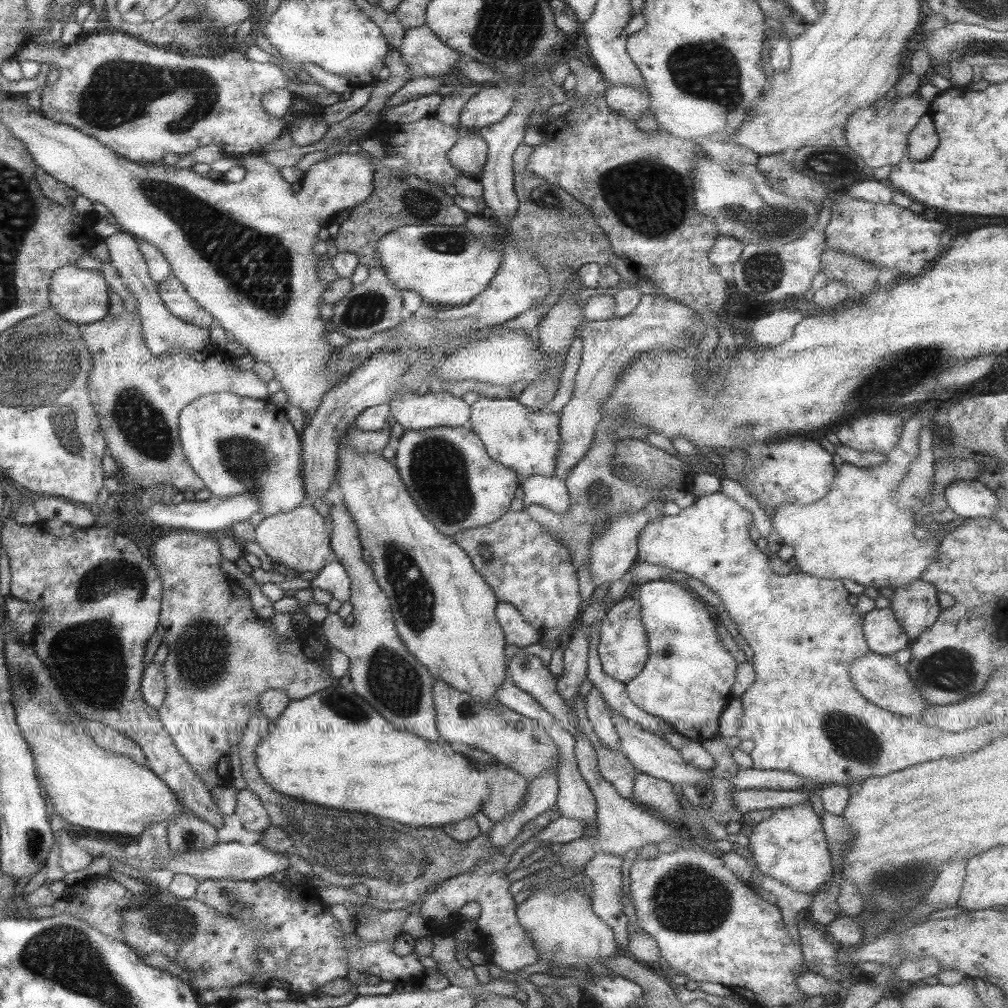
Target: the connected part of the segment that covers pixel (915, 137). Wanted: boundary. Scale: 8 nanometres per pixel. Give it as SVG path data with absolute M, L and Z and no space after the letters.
M926 114L920 117L907 142L908 159L912 162L923 162L936 151L939 137L931 116Z

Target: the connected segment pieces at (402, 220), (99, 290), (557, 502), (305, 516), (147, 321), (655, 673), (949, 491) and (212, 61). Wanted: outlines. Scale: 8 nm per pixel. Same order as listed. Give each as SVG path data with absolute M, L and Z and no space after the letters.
M381 165L377 166L373 178L372 195L363 204L350 210L350 216L340 225L334 238L338 252L354 253L359 262L369 269L383 268L376 246L384 234L408 224L460 226L468 219L469 214L458 208L453 198L433 183Z
M76 265L57 269L53 273L48 294L50 308L56 315L79 326L98 322L109 314L108 283L101 270L82 269Z
M534 474L520 483L524 491L523 503L526 507L547 509L552 513L568 513L570 496L566 483L556 475L542 476Z
M309 503L274 516L264 517L255 527L255 542L270 556L274 563L301 572L320 572L326 565L325 558L332 552L331 531L328 518Z
M121 230L104 239L110 260L120 278L130 290L130 294L134 296L137 302L135 312L140 316L142 324L142 336L148 350L152 352L152 356L168 355L168 350L178 348L178 350L196 350L205 351L205 346L211 344L210 326L208 328L198 328L194 324L188 324L180 318L176 318L162 302L156 283L149 278L146 261L144 255L140 251L140 242L132 234L124 233Z
M654 580L639 585L638 604L640 619L644 626L649 658L643 670L630 682L624 684L630 700L652 716L662 718L676 733L682 734L690 741L712 740L718 735L720 715L734 698L731 689L736 680L738 662L726 650L719 638L717 619L713 609L686 584L670 580Z
M956 480L946 487L944 496L957 516L972 519L994 518L994 511L1000 507L996 493L976 480Z
M105 29L68 46L56 44L50 38L43 44L28 42L18 47L14 58L52 64L60 72L56 82L47 84L42 92L41 112L46 118L67 123L92 136L120 157L138 164L159 164L170 153L185 156L208 144L216 144L224 154L233 157L261 150L278 139L284 127L284 119L274 118L262 110L262 96L272 88L285 88L290 93L305 95L322 106L330 106L341 100L338 93L323 91L318 84L290 80L286 70L280 66L251 61L246 54L228 52L216 58L184 58L180 54L154 48L126 33Z

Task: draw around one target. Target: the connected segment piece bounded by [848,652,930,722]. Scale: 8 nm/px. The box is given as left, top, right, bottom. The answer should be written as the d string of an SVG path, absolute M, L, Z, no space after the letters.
M871 653L857 658L848 665L848 675L857 692L884 710L896 713L898 716L912 718L918 722L922 720L922 713L930 704L926 698L912 685L907 670L896 661L893 656L879 656Z

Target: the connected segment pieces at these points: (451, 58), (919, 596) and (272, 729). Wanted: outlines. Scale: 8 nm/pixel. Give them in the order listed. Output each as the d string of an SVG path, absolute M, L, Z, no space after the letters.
M428 26L406 28L399 47L412 79L439 77L452 71L461 54L444 44Z
M922 579L894 589L890 608L911 641L931 629L943 612L937 594L938 589Z
M351 683L344 687L331 685L329 688L320 690L320 692L311 696L290 701L282 714L276 720L269 722L268 736L256 748L256 767L258 767L262 778L276 791L299 801L314 802L314 804L320 804L320 806L330 806L330 808L346 809L348 811L352 808L352 811L368 812L368 814L378 816L380 819L393 820L411 827L440 827L444 824L450 824L450 822L464 820L464 818L473 818L475 812L480 812L480 808L486 800L486 795L482 795L486 793L486 785L480 779L474 765L471 758L468 758L464 753L455 752L449 744L424 740L424 737L394 727L384 716L380 716L378 711L370 706L370 703L355 694Z

